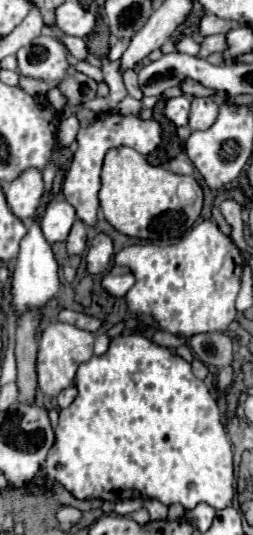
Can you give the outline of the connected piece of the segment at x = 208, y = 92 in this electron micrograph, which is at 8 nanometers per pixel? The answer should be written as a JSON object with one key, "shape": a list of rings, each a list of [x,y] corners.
{"shape":[[[186,78],[186,80],[180,82],[180,90],[182,90],[186,96],[190,96],[190,98],[196,98],[196,96],[212,98],[212,96],[220,94],[220,92],[216,92],[216,90],[212,90],[212,88],[204,88],[200,82],[194,82],[194,80],[190,80],[190,78]]]}

